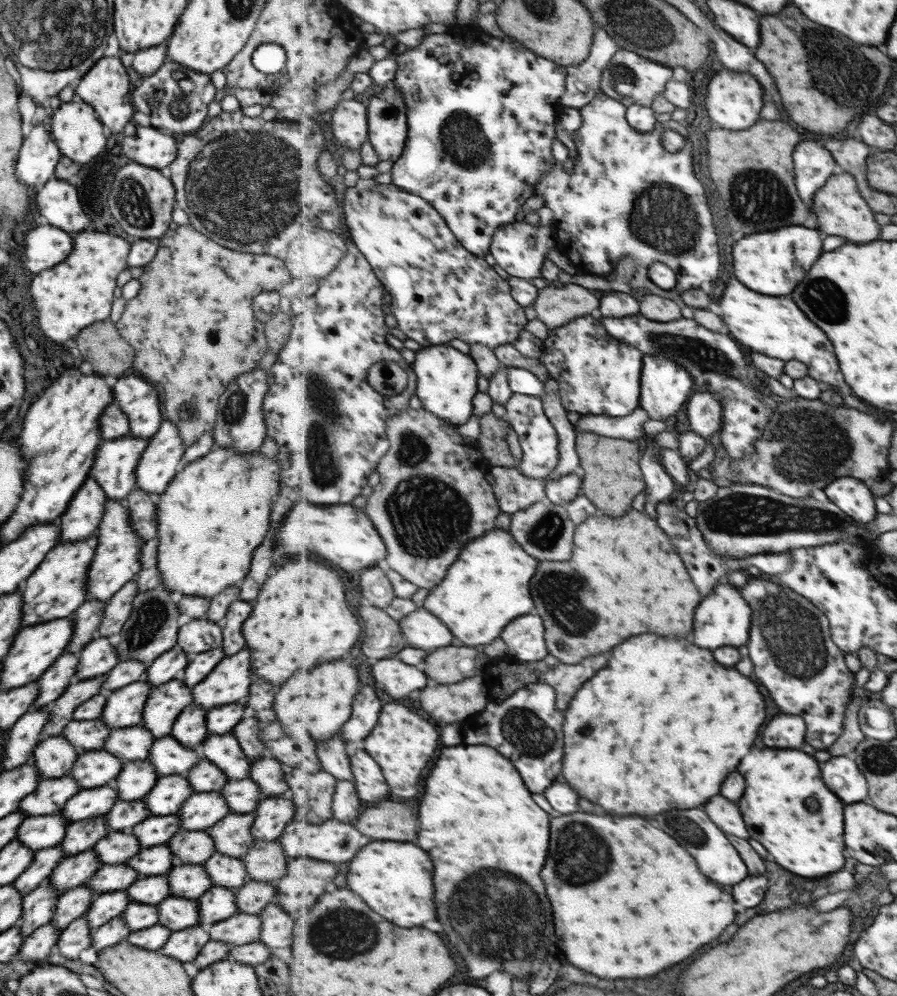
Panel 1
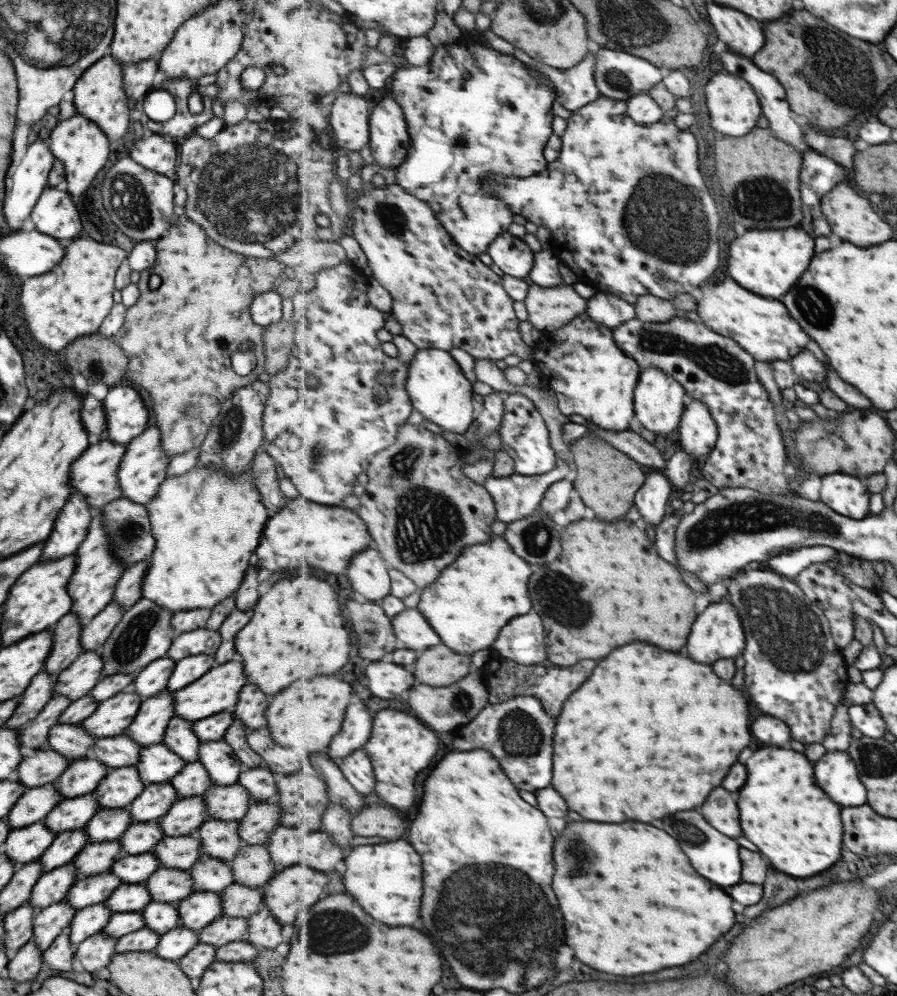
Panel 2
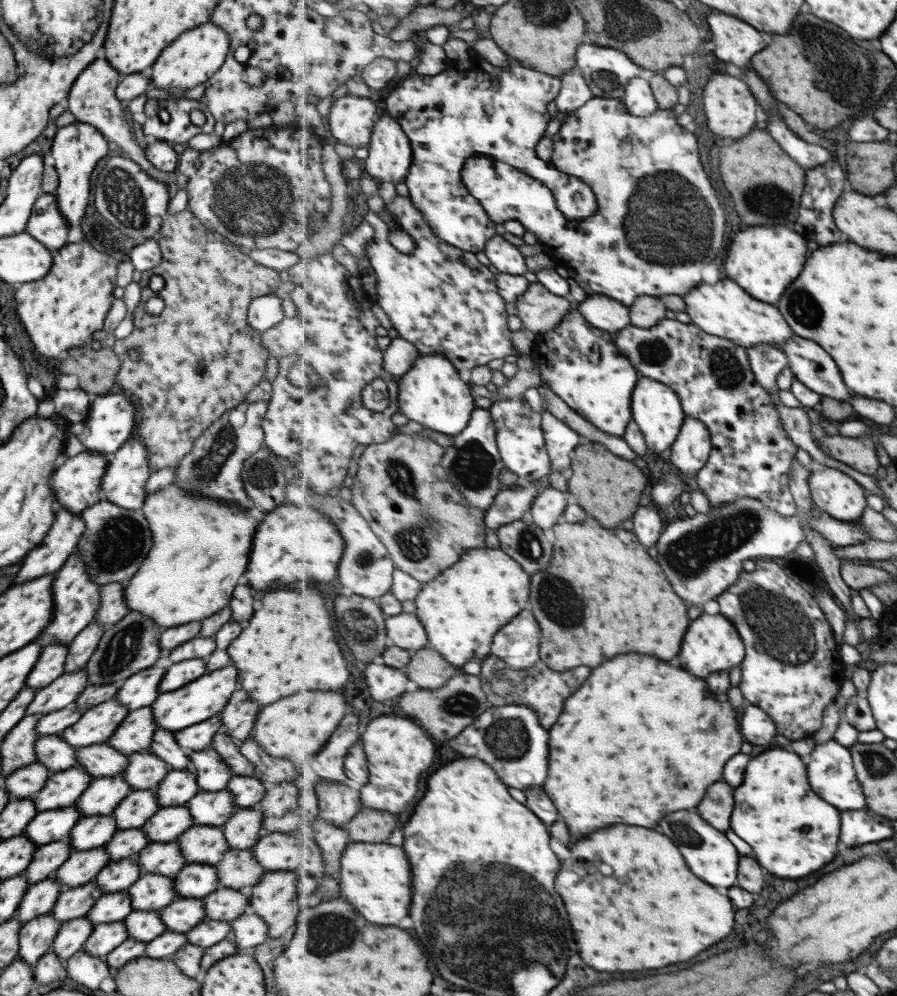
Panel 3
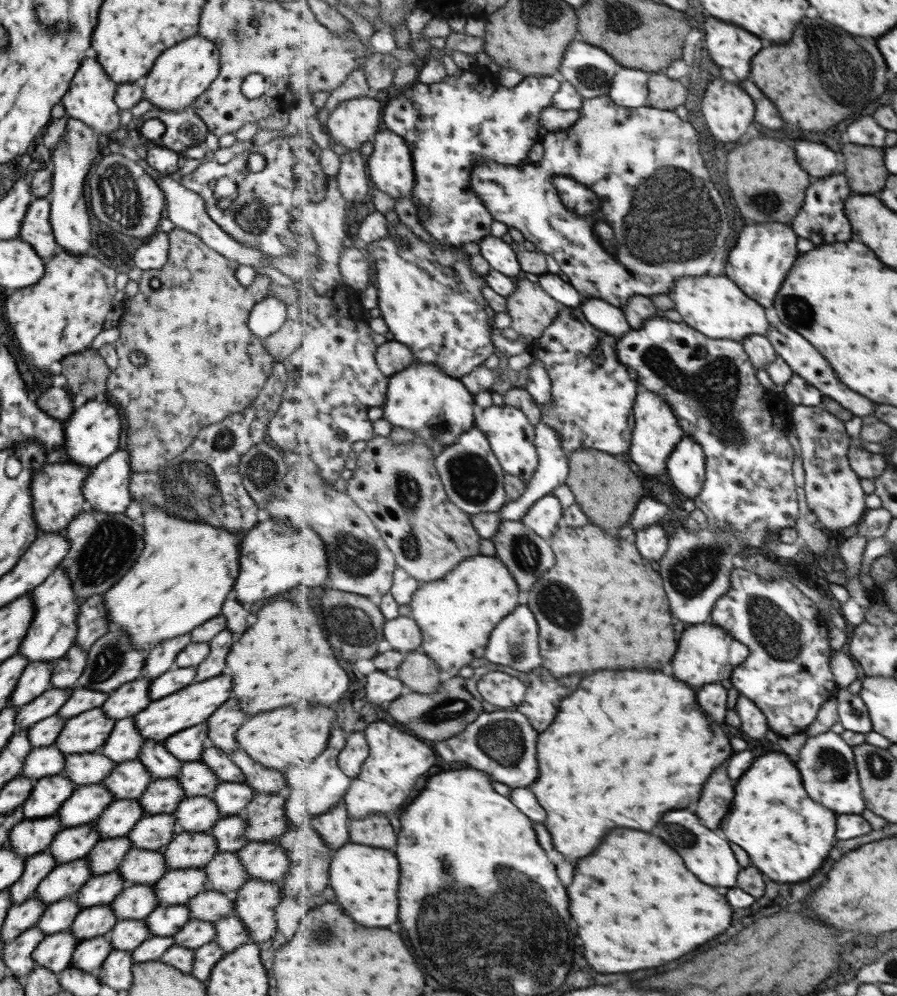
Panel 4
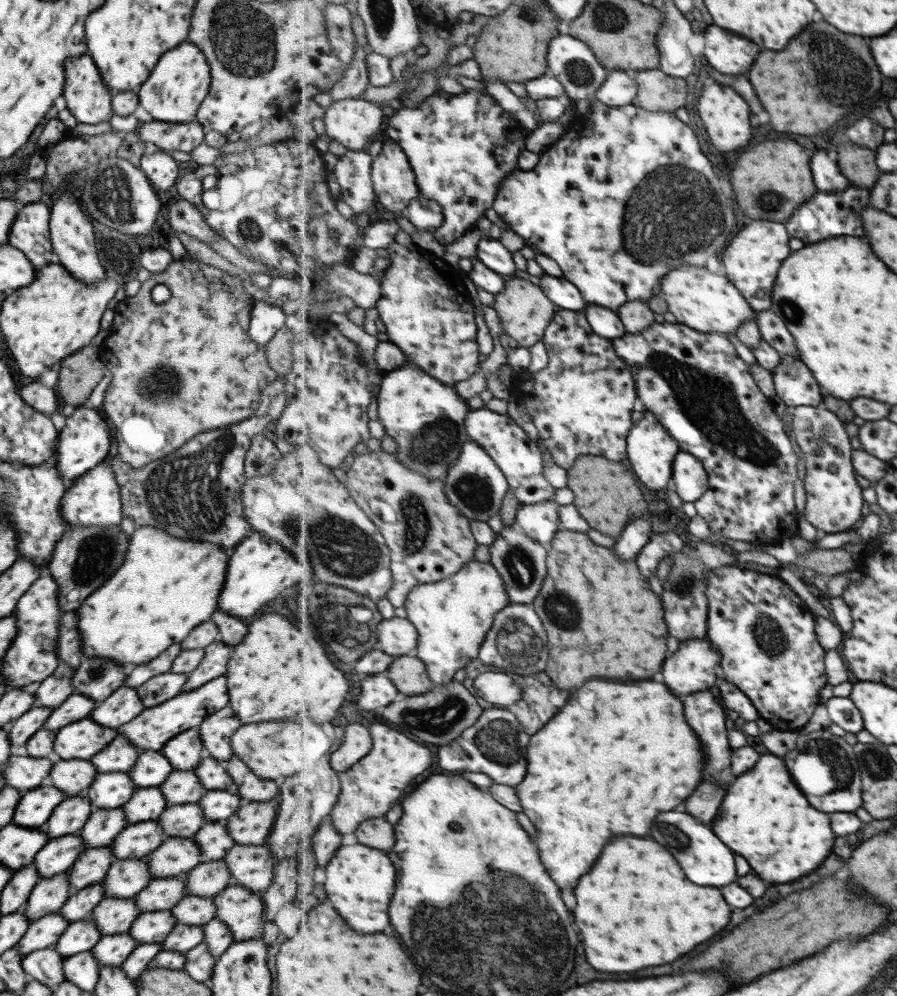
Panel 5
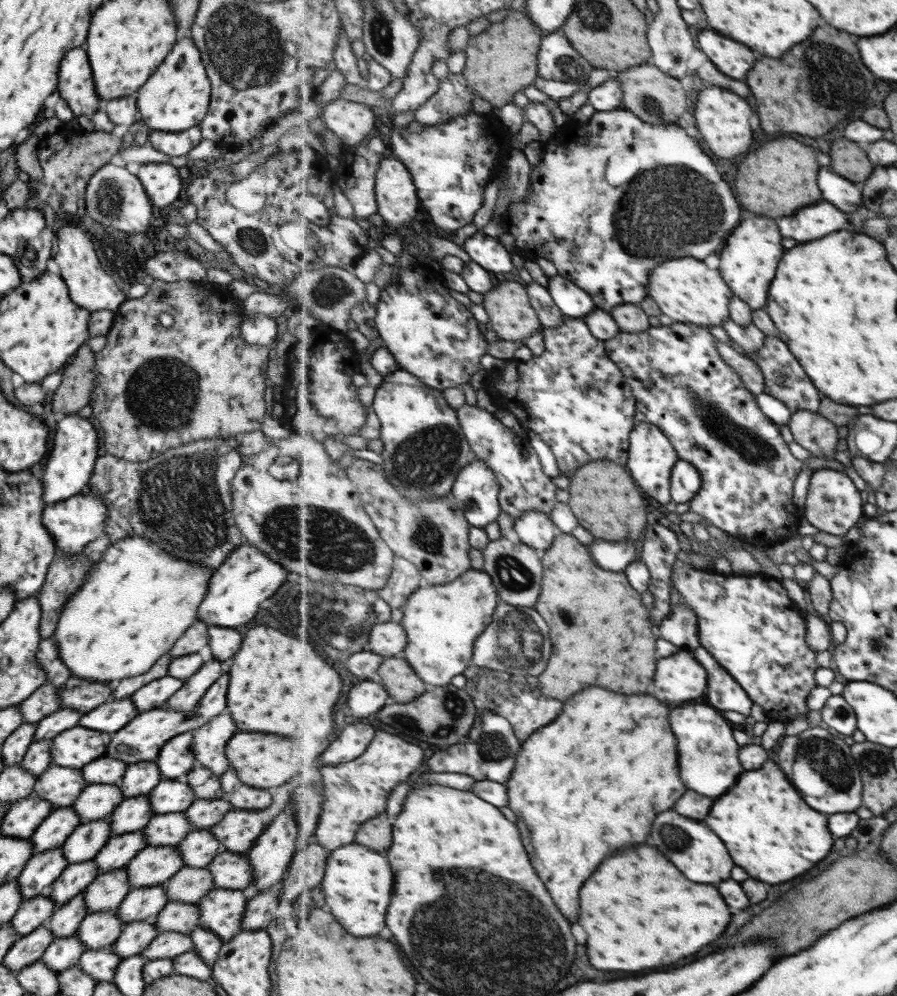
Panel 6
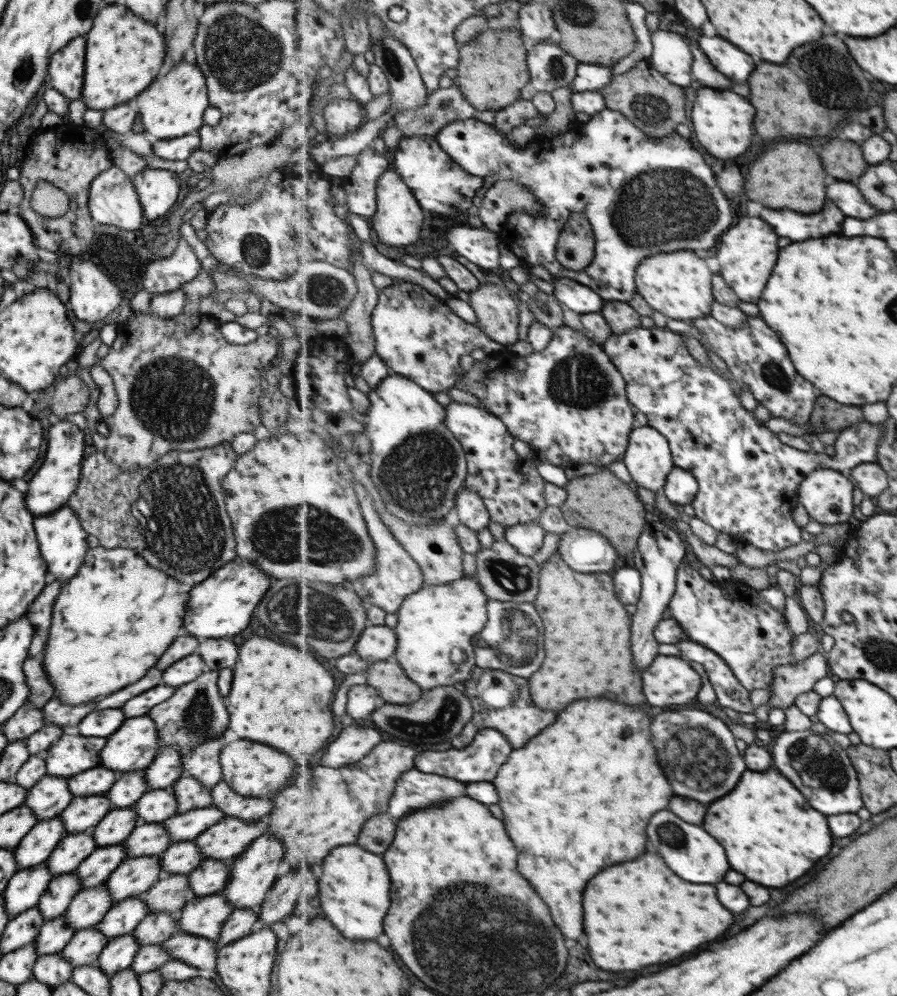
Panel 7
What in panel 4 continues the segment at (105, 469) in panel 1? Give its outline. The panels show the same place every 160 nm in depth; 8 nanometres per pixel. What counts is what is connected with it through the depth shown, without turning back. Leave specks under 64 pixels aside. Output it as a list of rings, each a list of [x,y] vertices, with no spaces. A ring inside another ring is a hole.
[[[67,460],[65,463],[47,464],[32,472],[30,480],[30,495],[32,496],[32,519],[36,524],[38,534],[59,533],[67,523],[84,509],[82,497],[82,479],[88,475],[89,467],[82,467]]]

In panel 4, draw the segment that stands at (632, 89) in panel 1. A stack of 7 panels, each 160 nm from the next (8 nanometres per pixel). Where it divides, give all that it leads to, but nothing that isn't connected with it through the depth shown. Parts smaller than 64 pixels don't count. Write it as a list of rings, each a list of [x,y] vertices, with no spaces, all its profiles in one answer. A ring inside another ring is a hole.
[[[573,41],[566,50],[559,77],[571,83],[585,99],[609,95],[621,67],[606,50],[585,41]]]

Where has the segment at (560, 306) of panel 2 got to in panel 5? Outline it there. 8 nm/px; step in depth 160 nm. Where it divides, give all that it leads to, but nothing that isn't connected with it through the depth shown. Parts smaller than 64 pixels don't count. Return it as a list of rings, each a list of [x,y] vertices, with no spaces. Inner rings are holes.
[[[515,278],[506,282],[505,289],[496,296],[495,310],[501,318],[503,330],[516,340],[518,346],[531,348],[546,335],[547,327],[554,320],[558,306],[543,292],[539,285]]]

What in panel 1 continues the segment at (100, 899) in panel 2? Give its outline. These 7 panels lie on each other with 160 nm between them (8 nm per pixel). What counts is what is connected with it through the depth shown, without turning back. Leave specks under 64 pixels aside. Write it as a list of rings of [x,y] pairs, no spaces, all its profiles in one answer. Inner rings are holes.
[[[102,864],[85,885],[97,896],[116,890],[125,891],[138,878],[135,870],[127,864]]]

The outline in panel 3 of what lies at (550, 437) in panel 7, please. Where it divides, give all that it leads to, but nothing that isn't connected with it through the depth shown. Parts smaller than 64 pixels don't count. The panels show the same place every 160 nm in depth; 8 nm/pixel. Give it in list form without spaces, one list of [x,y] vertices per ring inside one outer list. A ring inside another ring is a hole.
[[[576,307],[570,311],[570,314],[562,320],[558,327],[541,335],[539,346],[533,352],[533,360],[539,362],[538,370],[541,381],[546,382],[555,391],[555,394],[565,400],[575,412],[590,420],[603,432],[623,436],[629,422],[634,420],[632,403],[634,390],[638,386],[641,373],[628,358],[623,356],[617,346],[613,334],[595,328],[595,325],[592,325]]]

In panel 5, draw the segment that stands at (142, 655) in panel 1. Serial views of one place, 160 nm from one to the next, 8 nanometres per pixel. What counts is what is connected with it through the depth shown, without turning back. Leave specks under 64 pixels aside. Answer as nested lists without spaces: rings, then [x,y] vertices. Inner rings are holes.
[[[83,658],[73,673],[71,688],[97,704],[119,689],[125,680],[123,666],[103,658]]]

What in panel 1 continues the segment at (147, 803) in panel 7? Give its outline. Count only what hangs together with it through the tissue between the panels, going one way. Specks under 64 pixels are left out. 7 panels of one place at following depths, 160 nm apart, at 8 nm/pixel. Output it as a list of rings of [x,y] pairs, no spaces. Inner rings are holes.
[[[208,733],[198,752],[202,759],[217,766],[229,780],[248,778],[251,761],[245,758],[233,733]]]

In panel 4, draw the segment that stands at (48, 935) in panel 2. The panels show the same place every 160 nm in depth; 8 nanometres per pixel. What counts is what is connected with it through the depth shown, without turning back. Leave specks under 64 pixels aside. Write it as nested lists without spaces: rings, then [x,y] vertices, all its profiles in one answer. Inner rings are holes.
[[[37,925],[18,934],[7,942],[1,951],[1,960],[8,967],[7,974],[23,980],[23,977],[35,967],[32,950],[43,940],[44,934]]]

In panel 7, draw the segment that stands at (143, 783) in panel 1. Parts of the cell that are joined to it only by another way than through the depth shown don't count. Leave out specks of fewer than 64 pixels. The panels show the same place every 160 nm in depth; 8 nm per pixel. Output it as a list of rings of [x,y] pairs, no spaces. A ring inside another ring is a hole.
[[[59,816],[38,820],[13,849],[16,870],[46,862],[65,832],[63,821]]]

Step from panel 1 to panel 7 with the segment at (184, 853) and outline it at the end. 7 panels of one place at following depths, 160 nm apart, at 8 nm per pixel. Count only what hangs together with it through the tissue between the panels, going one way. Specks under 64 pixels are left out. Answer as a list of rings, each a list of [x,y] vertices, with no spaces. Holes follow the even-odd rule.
[[[106,886],[79,889],[63,912],[64,923],[73,932],[95,926],[112,906]]]

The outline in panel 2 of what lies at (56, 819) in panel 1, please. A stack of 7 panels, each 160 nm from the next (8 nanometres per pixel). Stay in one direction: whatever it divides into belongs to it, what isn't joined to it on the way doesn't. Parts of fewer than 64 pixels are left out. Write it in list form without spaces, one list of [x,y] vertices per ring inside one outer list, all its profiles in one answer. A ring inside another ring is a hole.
[[[41,821],[10,829],[1,846],[1,852],[16,866],[30,863],[43,854],[54,839],[54,835],[54,832],[51,832]]]

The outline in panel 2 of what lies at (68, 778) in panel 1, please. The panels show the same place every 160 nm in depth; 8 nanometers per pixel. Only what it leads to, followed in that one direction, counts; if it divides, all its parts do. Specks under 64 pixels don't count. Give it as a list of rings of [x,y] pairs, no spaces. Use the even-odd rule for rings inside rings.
[[[53,785],[25,788],[3,820],[11,829],[29,826],[45,818],[61,799],[62,796]]]

